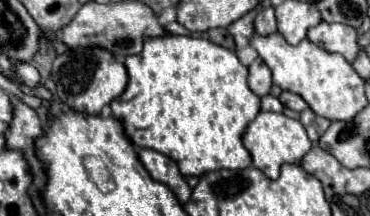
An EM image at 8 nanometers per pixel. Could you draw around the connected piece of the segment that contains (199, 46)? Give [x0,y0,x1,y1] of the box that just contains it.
[111,35,261,175]

